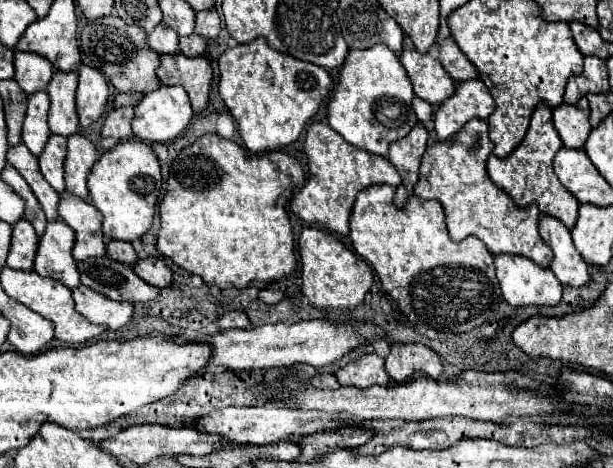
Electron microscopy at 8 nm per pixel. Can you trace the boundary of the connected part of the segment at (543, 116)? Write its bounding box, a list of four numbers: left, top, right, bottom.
[487,102,579,230]

